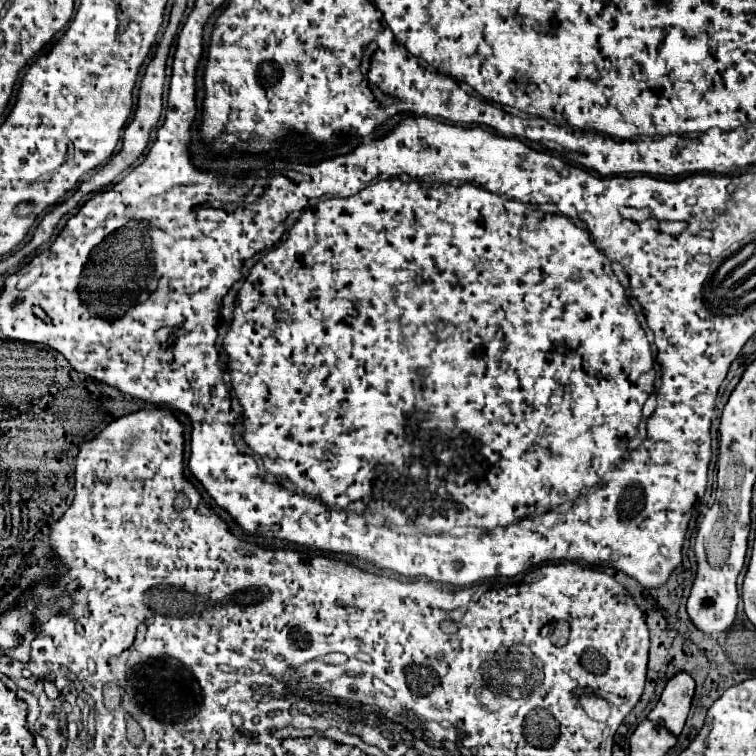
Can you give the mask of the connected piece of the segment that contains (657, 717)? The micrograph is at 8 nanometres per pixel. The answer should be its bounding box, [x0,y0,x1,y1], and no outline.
[649,672,695,736]

